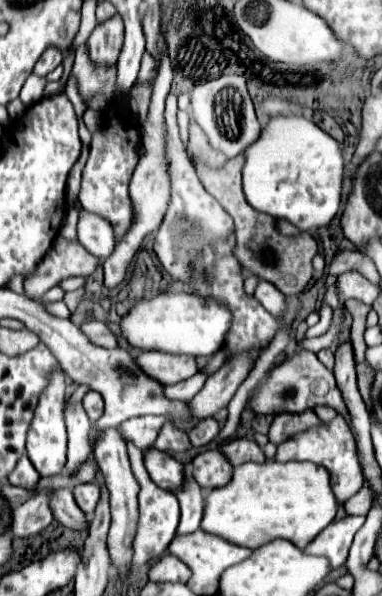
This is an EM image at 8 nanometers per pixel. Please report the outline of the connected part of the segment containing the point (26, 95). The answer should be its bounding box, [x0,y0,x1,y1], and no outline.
[21,74,47,108]

